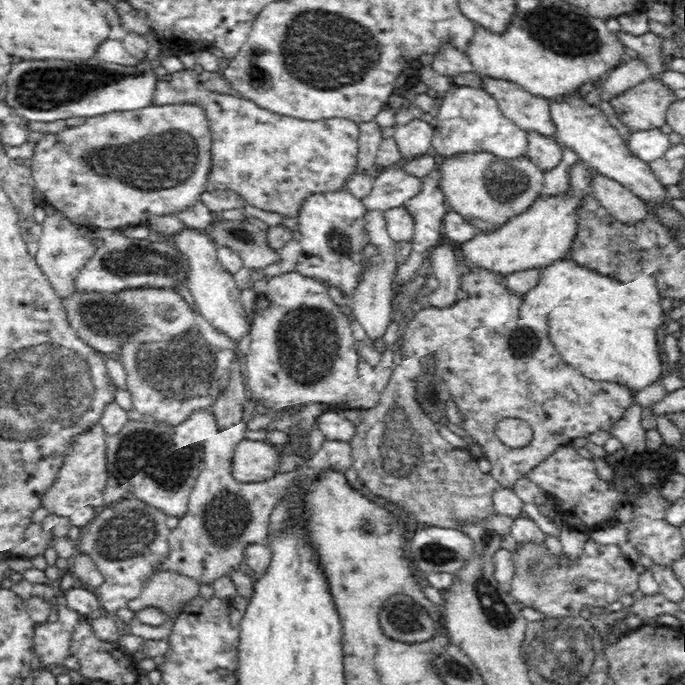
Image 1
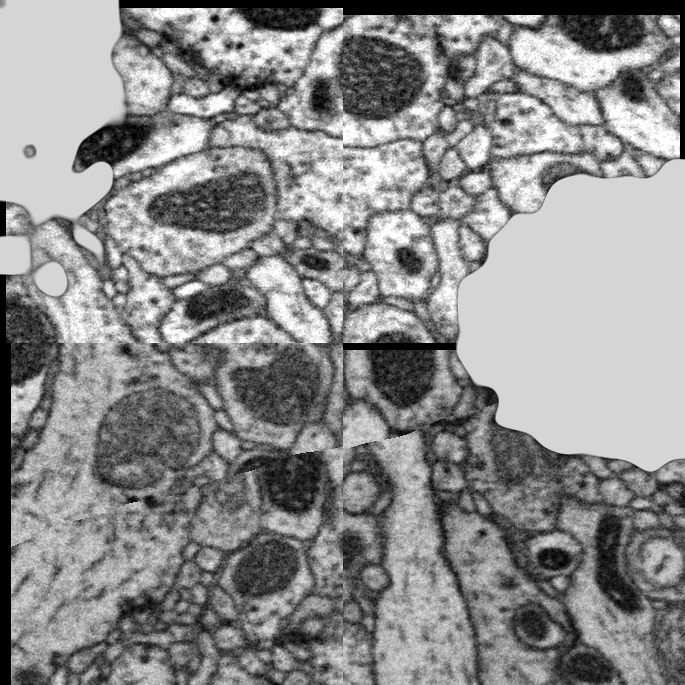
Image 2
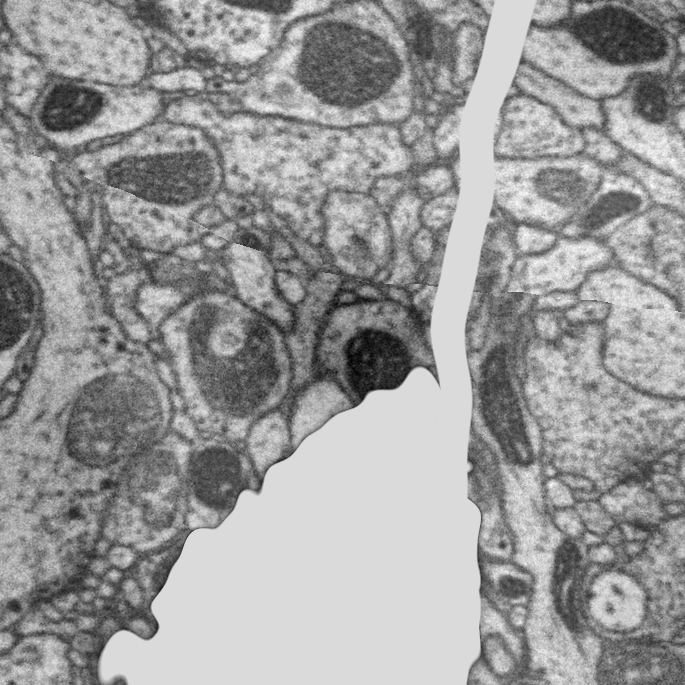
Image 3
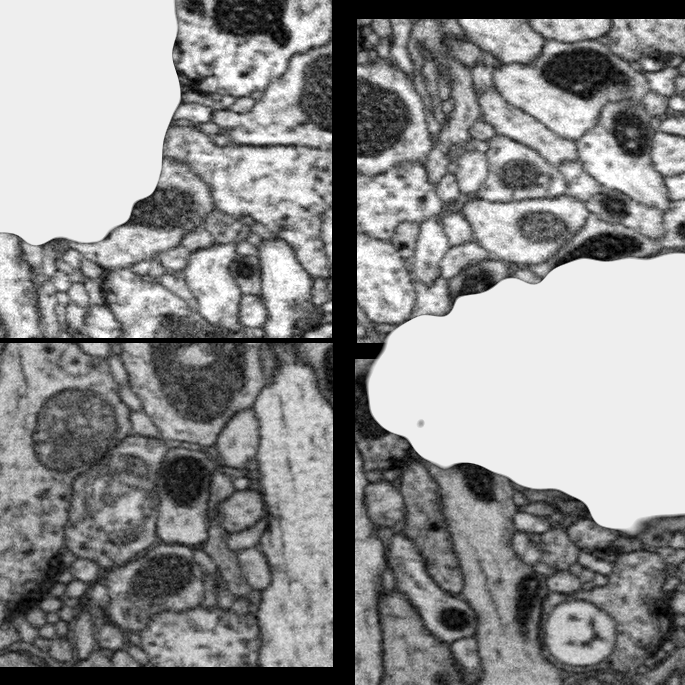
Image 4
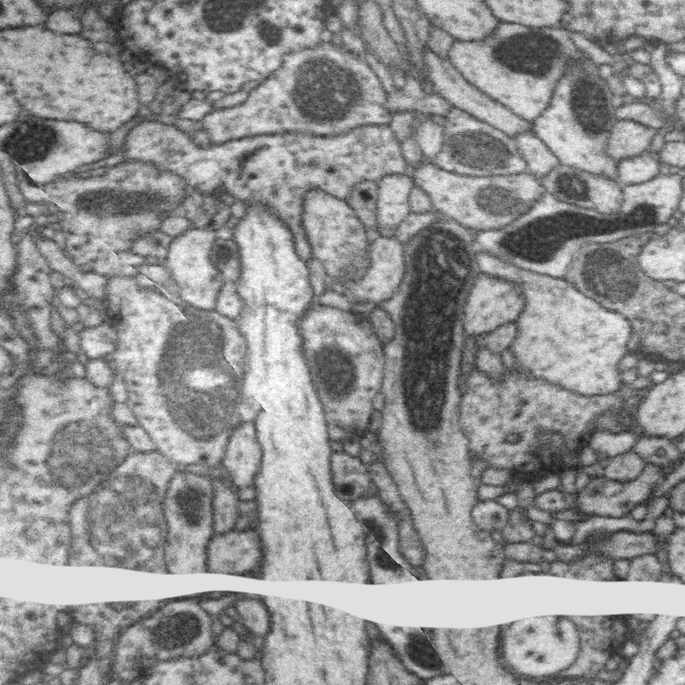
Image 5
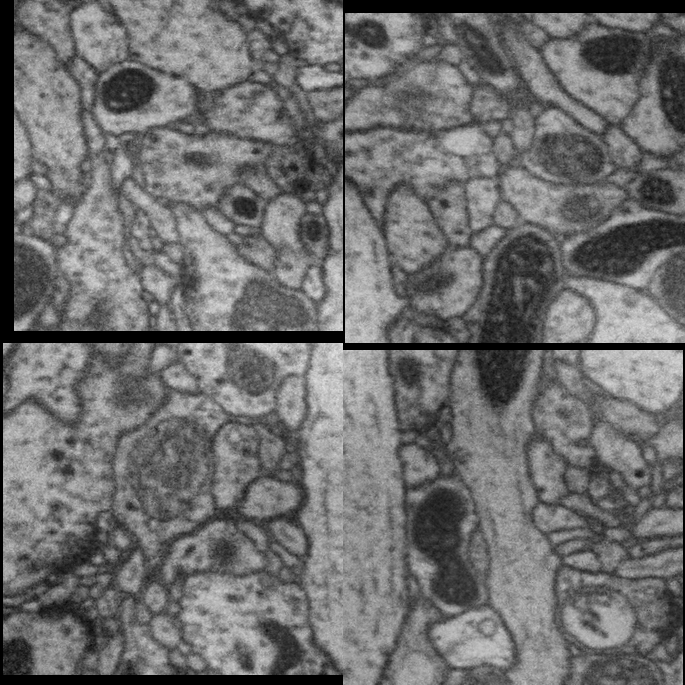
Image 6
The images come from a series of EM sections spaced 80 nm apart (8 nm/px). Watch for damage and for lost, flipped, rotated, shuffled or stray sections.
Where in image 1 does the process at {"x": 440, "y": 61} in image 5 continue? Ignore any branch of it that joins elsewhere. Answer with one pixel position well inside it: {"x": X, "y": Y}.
{"x": 530, "y": 113}

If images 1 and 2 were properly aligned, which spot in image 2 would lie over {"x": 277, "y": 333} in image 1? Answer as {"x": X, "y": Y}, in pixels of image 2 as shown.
{"x": 368, "y": 355}

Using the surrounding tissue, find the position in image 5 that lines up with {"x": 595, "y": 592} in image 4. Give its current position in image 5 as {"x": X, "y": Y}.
{"x": 555, "y": 564}

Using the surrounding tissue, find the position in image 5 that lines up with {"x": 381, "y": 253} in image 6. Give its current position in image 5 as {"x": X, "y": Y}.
{"x": 298, "y": 244}

